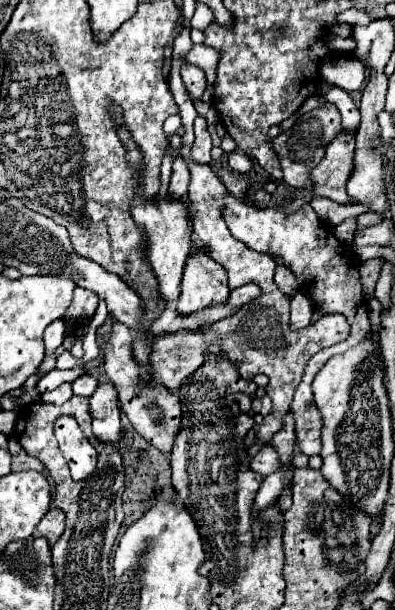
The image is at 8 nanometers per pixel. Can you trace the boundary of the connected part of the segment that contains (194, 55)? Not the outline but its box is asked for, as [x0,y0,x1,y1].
[185,46,219,100]

